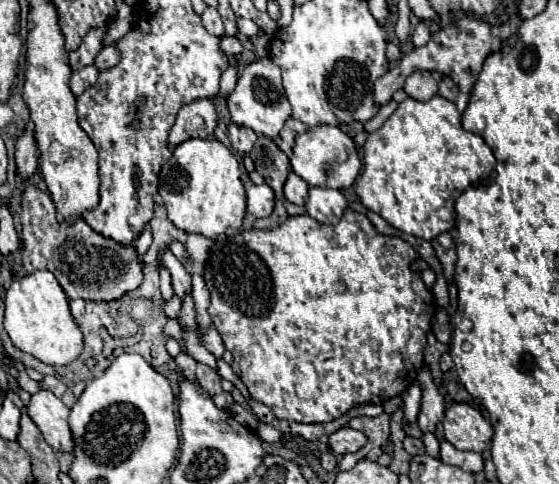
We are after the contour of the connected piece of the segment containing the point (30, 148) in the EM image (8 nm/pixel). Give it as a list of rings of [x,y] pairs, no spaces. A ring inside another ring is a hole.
[[[24,130],[24,134],[16,142],[16,166],[18,174],[24,180],[30,178],[38,168],[38,148],[32,130]]]

